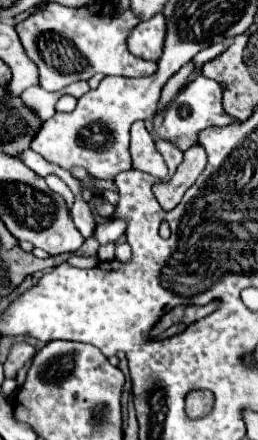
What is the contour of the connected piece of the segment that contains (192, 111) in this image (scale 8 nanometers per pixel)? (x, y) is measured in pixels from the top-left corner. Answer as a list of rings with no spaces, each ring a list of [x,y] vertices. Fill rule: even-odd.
[[[196,78],[194,82],[190,82],[180,94],[176,94],[174,102],[170,104],[166,116],[164,116],[164,126],[166,126],[166,140],[174,142],[178,148],[188,148],[196,142],[196,134],[208,126],[228,126],[228,124],[238,124],[242,120],[236,120],[232,116],[228,116],[224,112],[224,106],[222,106],[222,88],[220,84],[216,84],[214,80],[210,78]]]

